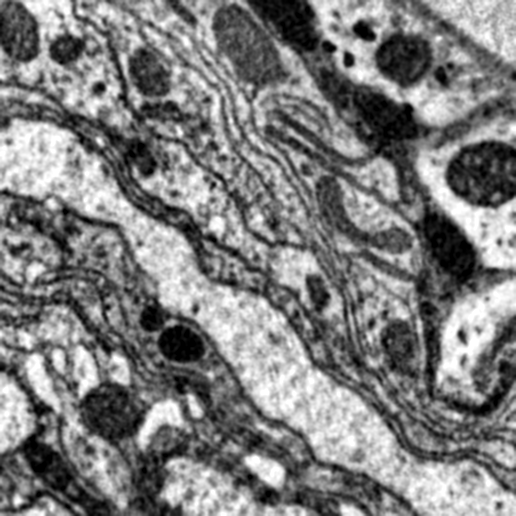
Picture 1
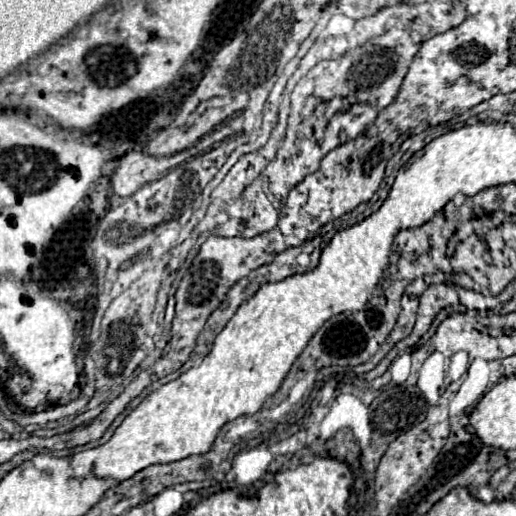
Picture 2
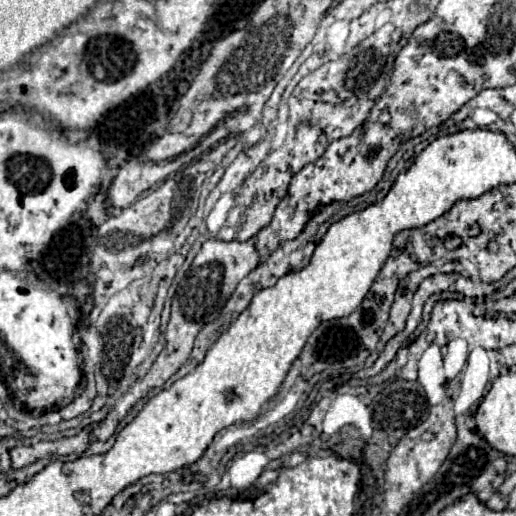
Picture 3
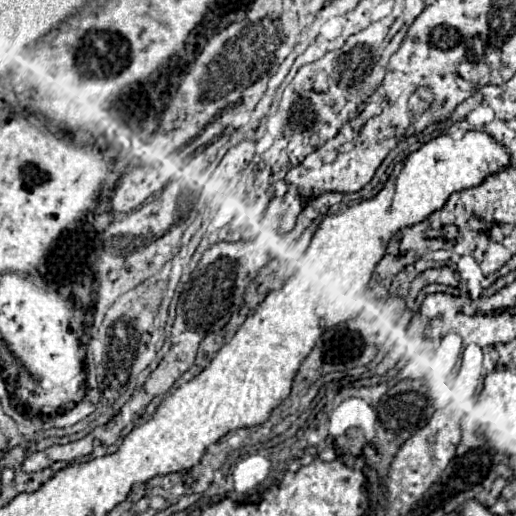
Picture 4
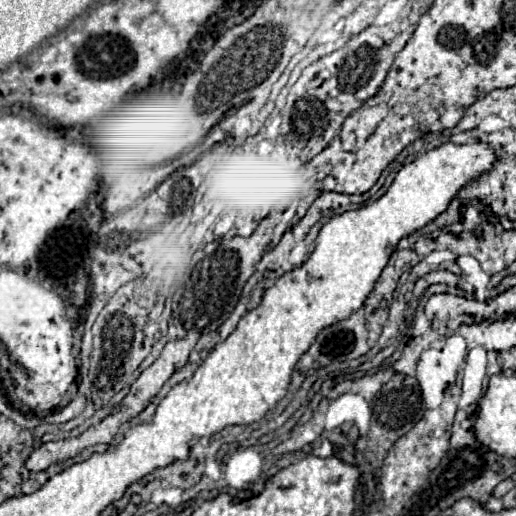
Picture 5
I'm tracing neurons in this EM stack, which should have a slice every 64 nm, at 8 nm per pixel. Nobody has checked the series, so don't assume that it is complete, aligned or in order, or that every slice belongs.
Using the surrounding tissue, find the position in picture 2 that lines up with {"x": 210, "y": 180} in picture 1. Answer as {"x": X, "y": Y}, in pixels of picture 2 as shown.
{"x": 305, "y": 190}

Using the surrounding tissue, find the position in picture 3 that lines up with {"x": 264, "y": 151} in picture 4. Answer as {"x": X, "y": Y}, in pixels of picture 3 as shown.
{"x": 269, "y": 155}

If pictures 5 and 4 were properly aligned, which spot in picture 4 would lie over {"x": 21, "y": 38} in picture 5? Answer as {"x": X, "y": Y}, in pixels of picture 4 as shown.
{"x": 15, "y": 36}

